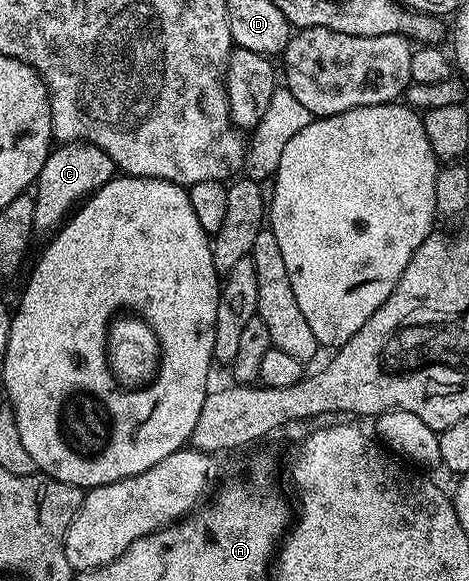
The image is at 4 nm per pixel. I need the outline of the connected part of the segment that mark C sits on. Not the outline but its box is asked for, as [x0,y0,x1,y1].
[34,142,116,231]

